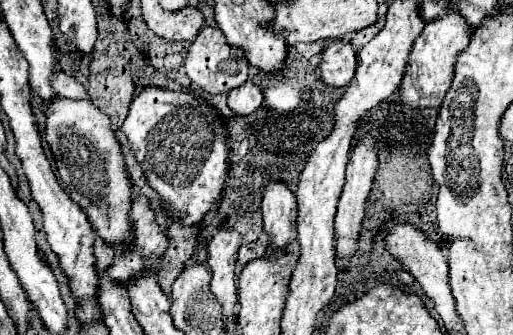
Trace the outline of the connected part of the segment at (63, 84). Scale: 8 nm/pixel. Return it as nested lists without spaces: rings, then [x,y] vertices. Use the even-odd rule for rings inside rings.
[[[64,72],[59,73],[53,78],[52,87],[59,97],[73,100],[87,99],[84,86],[77,81],[74,75],[68,75]]]

